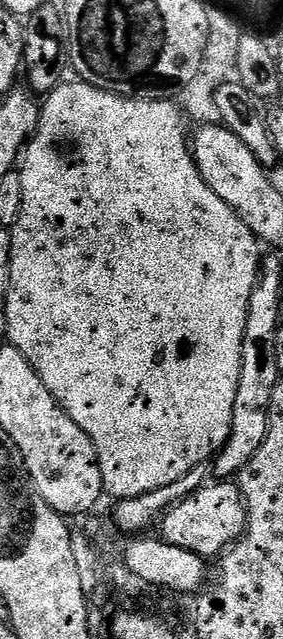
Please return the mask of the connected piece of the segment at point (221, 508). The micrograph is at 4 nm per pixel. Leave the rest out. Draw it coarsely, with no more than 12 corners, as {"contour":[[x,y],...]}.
{"contour":[[234,481],[199,487],[161,516],[162,539],[218,557],[242,538]]}

